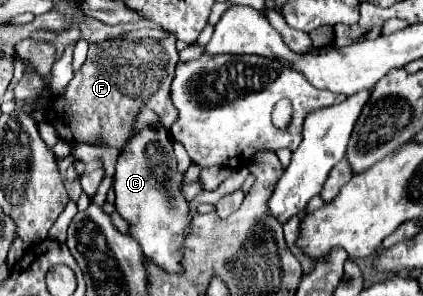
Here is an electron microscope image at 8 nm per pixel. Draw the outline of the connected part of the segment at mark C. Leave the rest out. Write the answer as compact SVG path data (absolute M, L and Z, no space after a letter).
M143 108L137 118L135 136L123 146L115 170L115 208L129 224L129 236L137 240L147 260L161 266L169 274L181 272L183 242L191 232L189 202L183 196L185 172L177 170L173 140L161 128L157 116Z

